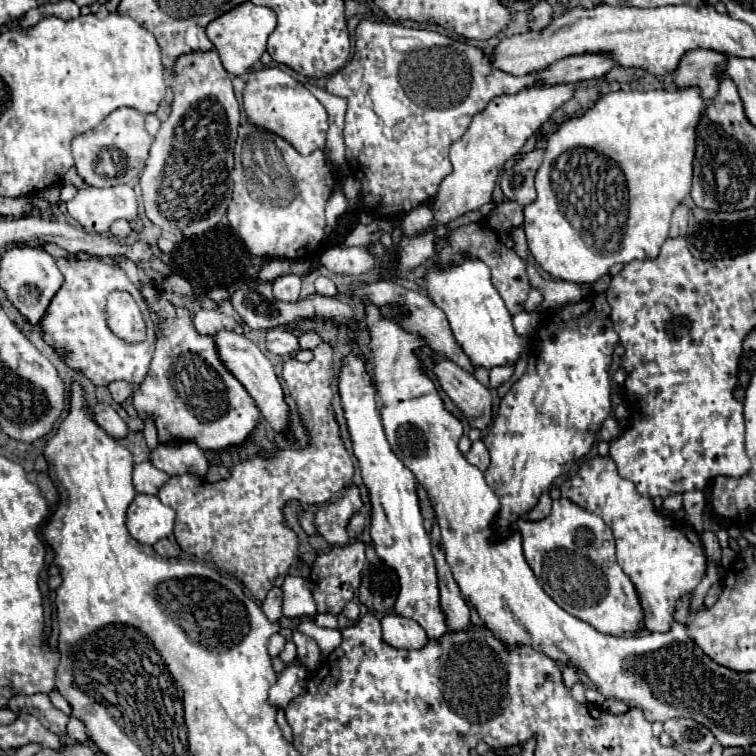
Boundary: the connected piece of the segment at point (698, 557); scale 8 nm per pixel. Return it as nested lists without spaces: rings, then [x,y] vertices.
[[[595,456],[583,462],[575,476],[563,480],[561,496],[593,514],[599,514],[613,530],[617,562],[635,584],[645,608],[645,630],[667,632],[673,624],[675,602],[695,590],[707,570],[707,558],[699,534],[685,520],[661,516],[651,498],[641,496],[631,480],[619,476],[617,466],[609,456]]]

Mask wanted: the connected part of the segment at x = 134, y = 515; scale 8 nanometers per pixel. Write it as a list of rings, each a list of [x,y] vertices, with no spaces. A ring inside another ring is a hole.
[[[137,494],[127,510],[127,528],[135,540],[153,546],[157,540],[171,536],[175,512],[157,496]]]

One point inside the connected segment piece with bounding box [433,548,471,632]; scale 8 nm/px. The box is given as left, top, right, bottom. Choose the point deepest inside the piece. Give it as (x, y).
(456, 611)

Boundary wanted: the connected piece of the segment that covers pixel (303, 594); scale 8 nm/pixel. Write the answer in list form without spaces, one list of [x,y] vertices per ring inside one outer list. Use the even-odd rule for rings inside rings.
[[[285,576],[283,590],[283,614],[287,618],[311,618],[315,610],[309,582],[301,576]]]

